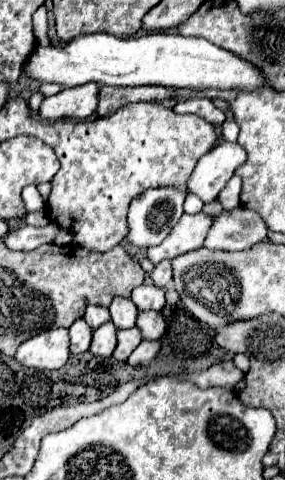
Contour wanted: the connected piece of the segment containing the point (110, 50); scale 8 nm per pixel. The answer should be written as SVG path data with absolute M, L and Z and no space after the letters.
M154 32L146 36L116 38L112 34L86 34L60 46L36 46L22 64L26 78L54 82L64 88L96 82L98 86L144 86L160 84L172 88L238 88L254 90L264 86L258 68L240 60L236 54L210 44L204 38L184 38L180 34Z

